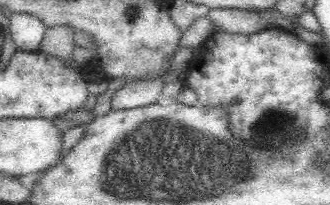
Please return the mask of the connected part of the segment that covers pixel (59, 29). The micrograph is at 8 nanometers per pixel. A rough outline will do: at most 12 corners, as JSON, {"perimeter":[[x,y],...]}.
{"perimeter":[[67,24],[45,28],[38,51],[70,67],[74,61],[73,29]]}

